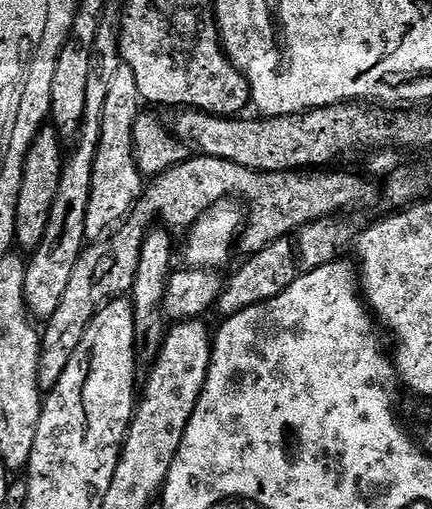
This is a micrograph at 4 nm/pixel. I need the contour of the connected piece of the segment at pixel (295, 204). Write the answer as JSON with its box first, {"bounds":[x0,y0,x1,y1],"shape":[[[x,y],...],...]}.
{"bounds":[39,154,369,393],"shape":[[[194,154],[188,159],[184,159],[179,165],[175,165],[171,169],[167,169],[162,173],[162,175],[156,176],[152,180],[153,183],[144,188],[143,197],[138,199],[136,207],[133,208],[129,213],[129,218],[125,220],[124,223],[120,224],[110,234],[108,237],[99,239],[93,242],[90,242],[86,246],[85,250],[82,251],[79,261],[75,261],[75,269],[71,273],[71,282],[68,283],[67,289],[63,292],[63,297],[59,301],[59,309],[55,309],[55,313],[51,313],[51,317],[44,324],[43,330],[40,332],[41,336],[41,352],[39,353],[39,385],[41,386],[42,392],[48,393],[52,391],[54,385],[59,381],[59,377],[63,377],[63,369],[67,369],[67,361],[71,361],[71,357],[75,353],[75,349],[79,349],[79,341],[83,341],[83,333],[87,329],[87,325],[95,317],[95,313],[99,310],[103,304],[109,302],[110,299],[116,299],[118,297],[124,296],[126,293],[132,292],[133,282],[137,276],[137,270],[139,269],[139,257],[141,256],[141,246],[145,240],[145,235],[148,231],[156,224],[158,221],[163,221],[166,228],[172,229],[174,232],[182,231],[182,233],[188,232],[192,228],[193,224],[196,223],[197,219],[201,215],[207,214],[214,205],[217,203],[224,203],[230,197],[234,200],[237,199],[246,199],[249,202],[249,215],[247,211],[247,222],[244,224],[243,230],[239,235],[239,251],[242,251],[242,256],[248,257],[250,255],[255,255],[257,252],[263,250],[269,243],[275,242],[276,239],[285,239],[286,237],[292,236],[296,232],[298,227],[306,227],[308,223],[314,223],[320,219],[328,219],[330,217],[336,216],[338,213],[345,213],[348,207],[357,207],[365,198],[369,195],[369,187],[360,179],[357,175],[352,175],[349,171],[329,171],[331,169],[313,169],[308,173],[298,173],[297,171],[287,171],[287,172],[275,172],[273,174],[262,174],[260,171],[253,171],[250,168],[244,168],[243,165],[232,163],[229,160],[221,160],[219,157],[209,156],[204,154]]]}

